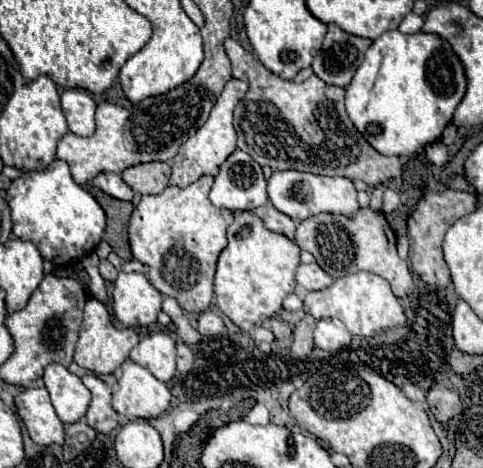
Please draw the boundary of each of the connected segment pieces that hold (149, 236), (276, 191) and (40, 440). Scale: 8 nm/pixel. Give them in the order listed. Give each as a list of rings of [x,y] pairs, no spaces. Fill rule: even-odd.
[[[202,176],[188,188],[168,186],[160,194],[142,196],[138,206],[134,208],[130,224],[128,224],[128,242],[130,242],[132,256],[150,268],[148,270],[150,284],[164,296],[176,298],[176,302],[190,314],[200,314],[200,312],[208,310],[208,306],[214,298],[216,260],[226,246],[226,228],[228,228],[230,220],[234,218],[232,212],[220,210],[210,204],[208,192],[212,188],[212,180],[214,180],[212,176]]]
[[[284,170],[274,172],[268,180],[268,200],[274,204],[274,208],[292,220],[306,220],[320,212],[330,214],[342,214],[352,218],[358,212],[358,200],[356,200],[356,188],[348,178],[328,178],[328,176],[316,176],[308,172],[298,170]]]
[[[44,386],[24,388],[16,396],[16,410],[28,434],[36,444],[62,444],[64,426],[52,408],[48,390]]]

